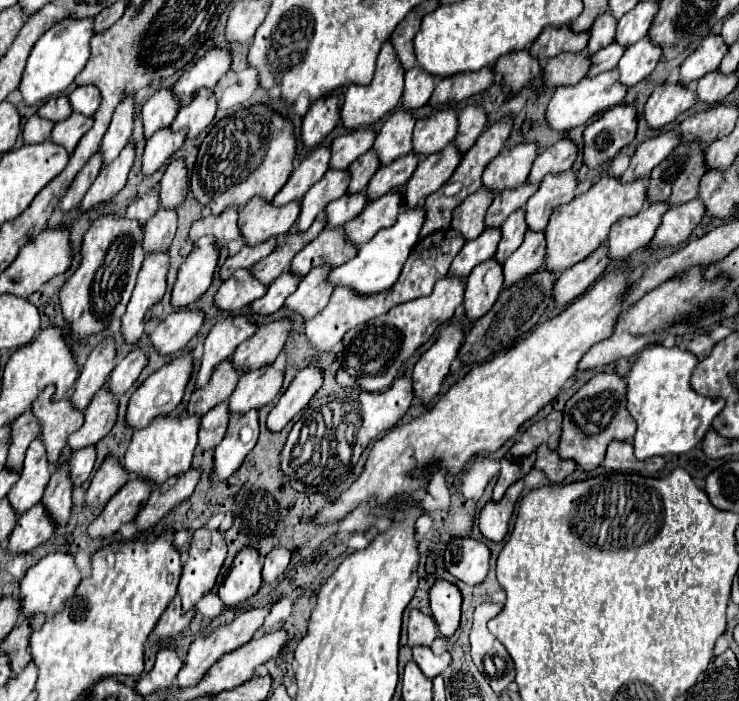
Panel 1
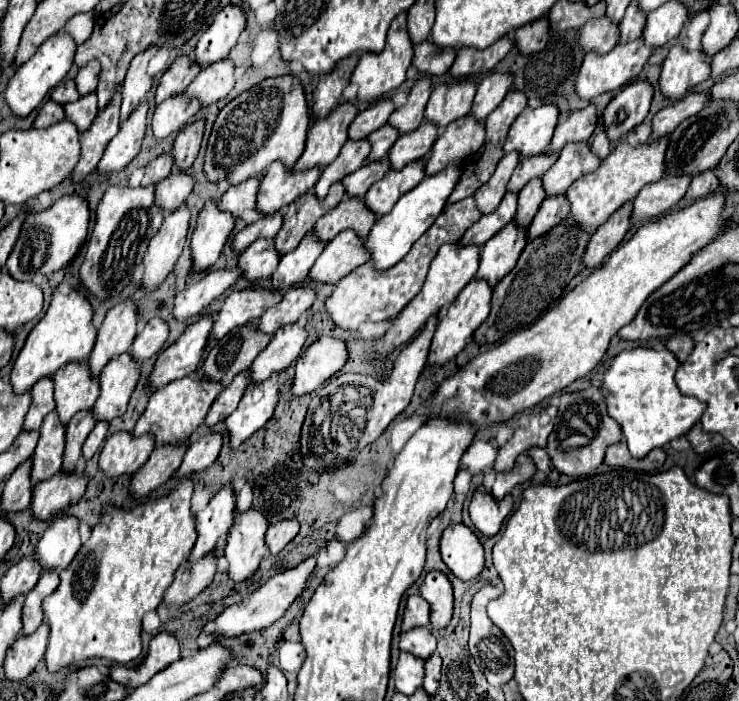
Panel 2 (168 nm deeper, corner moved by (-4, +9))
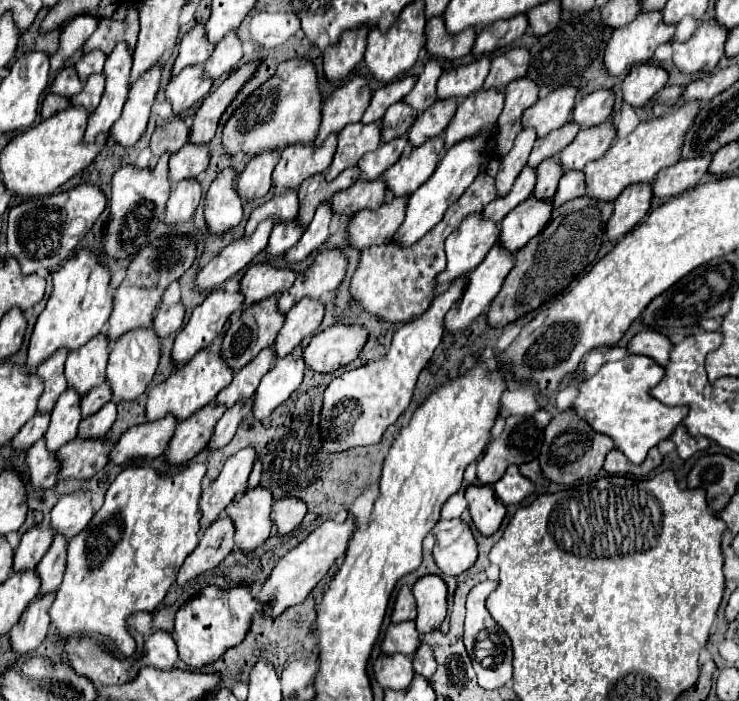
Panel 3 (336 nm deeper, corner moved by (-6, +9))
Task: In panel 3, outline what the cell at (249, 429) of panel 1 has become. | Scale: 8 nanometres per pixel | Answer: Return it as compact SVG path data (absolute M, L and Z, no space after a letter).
M300 345L290 355L276 359L274 367L262 377L262 381L254 393L252 415L258 419L264 419L280 403L284 403L302 383L304 369L306 369L306 365L304 365Z

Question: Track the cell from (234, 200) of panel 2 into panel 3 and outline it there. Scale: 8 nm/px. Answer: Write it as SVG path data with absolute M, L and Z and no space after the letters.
M278 149L260 151L254 155L238 179L238 193L242 199L264 197L272 187L272 171L278 161Z

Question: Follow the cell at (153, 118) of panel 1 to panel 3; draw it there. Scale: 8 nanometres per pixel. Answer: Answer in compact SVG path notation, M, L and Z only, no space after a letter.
M196 23L180 41L180 53L176 57L172 75L178 75L186 65L204 63L212 51L214 51L214 43L206 39L204 23Z

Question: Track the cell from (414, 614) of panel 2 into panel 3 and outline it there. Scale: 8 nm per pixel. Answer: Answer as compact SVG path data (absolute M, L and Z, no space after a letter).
M402 585L396 593L396 601L394 601L394 609L392 609L392 621L400 623L400 621L408 621L408 619L416 619L416 599L414 599L410 587Z

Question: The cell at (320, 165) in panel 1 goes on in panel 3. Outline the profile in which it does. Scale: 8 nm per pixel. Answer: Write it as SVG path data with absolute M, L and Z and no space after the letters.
M354 75L344 81L326 101L322 109L322 125L314 145L322 145L322 141L330 133L340 133L344 125L356 123L362 119L366 107L370 105L370 85L364 75Z

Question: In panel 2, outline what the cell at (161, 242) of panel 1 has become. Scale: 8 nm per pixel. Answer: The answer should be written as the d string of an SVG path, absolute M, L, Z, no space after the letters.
M172 171L162 183L156 185L156 205L160 207L160 211L176 211L176 207L184 205L186 197L192 191L192 185L194 181L190 173Z

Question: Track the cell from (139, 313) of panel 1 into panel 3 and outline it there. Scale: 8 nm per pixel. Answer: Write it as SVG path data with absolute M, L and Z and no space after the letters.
M200 177L194 179L182 179L178 181L172 191L170 199L166 203L166 223L180 223L188 221L202 197L202 187L200 187Z

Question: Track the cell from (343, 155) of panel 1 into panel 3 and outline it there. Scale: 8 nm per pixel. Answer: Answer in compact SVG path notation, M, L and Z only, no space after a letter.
M406 75L402 79L396 79L394 83L388 83L384 87L380 87L374 95L372 95L372 103L370 107L366 109L364 117L362 117L362 123L372 123L372 121L378 121L384 117L386 109L396 103L396 101L402 101L404 95L410 93L410 89L414 87L416 83L416 77L414 75Z

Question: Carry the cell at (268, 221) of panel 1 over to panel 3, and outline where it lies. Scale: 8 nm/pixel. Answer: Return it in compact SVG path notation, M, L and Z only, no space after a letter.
M330 135L322 147L302 143L286 145L274 169L274 185L280 189L298 189L304 179L312 177L314 173L324 173L332 163L336 141L338 137Z

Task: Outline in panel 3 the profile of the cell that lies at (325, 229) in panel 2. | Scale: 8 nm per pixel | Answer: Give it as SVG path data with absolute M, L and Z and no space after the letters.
M378 177L376 181L358 179L356 183L350 185L350 189L334 195L332 207L336 215L342 213L350 215L360 209L376 209L386 199L386 193L388 191L386 191L386 183L382 183L382 177Z

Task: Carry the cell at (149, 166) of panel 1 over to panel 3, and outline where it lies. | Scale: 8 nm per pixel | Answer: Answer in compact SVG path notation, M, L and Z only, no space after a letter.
M204 65L184 67L166 85L166 97L172 101L174 115L180 115L182 111L190 109L196 101L210 93L214 79L206 79L206 75L202 75L202 67Z

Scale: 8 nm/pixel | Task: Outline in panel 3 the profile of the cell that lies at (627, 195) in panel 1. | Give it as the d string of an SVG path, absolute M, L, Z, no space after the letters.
M684 103L682 107L672 107L664 117L642 121L630 135L618 137L602 159L590 161L584 167L586 195L602 201L614 201L632 183L652 183L660 169L680 159L682 139L690 129L692 119L696 119L698 111L700 103Z

